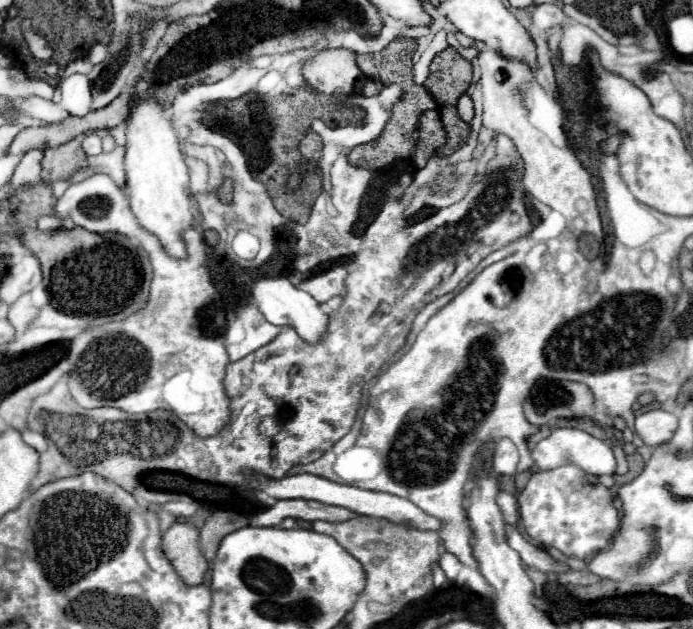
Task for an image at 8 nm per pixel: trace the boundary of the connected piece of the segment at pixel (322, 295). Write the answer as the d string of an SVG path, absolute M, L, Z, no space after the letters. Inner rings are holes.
M337 266L327 272L321 272L317 276L305 278L299 286L303 286L303 290L307 290L317 302L327 302L333 296L347 294L345 280L347 280L347 270L343 266Z

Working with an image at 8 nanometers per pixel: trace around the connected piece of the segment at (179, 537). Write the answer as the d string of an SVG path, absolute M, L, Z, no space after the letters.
M175 522L163 536L163 550L185 584L203 584L209 562L201 554L199 530L193 524Z

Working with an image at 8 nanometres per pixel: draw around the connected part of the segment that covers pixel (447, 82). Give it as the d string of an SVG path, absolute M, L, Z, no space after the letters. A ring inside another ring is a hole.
M449 46L449 48L445 48L443 52L439 52L435 56L435 60L431 62L431 74L425 80L425 84L423 84L423 88L429 94L433 94L435 102L437 102L437 110L441 114L441 122L443 122L443 126L447 130L447 144L439 150L441 156L453 154L469 138L469 124L459 118L459 114L457 114L457 100L459 100L461 94L465 94L467 86L471 84L471 70L473 70L471 68L471 62L465 60L455 48Z

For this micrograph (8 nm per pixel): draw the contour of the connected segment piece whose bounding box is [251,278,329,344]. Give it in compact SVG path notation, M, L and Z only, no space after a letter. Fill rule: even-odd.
M261 278L251 286L251 298L263 316L275 326L291 326L307 344L319 344L329 328L329 314L303 290L297 290L287 278Z

